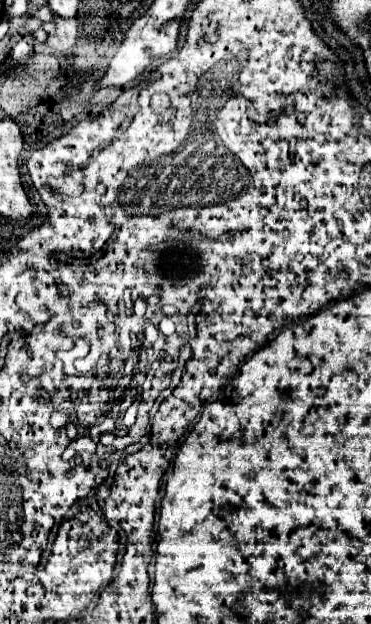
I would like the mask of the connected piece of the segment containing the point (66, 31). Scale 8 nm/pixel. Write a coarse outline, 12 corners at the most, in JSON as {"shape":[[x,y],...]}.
{"shape":[[55,16],[47,46],[69,54],[77,40],[77,20]]}

